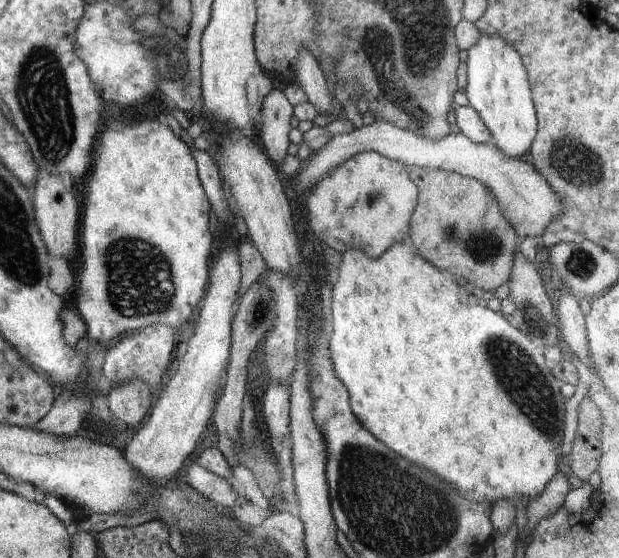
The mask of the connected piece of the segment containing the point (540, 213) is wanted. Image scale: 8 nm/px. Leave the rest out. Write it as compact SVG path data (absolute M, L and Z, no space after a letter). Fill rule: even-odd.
M374 121L373 124L364 125L360 129L354 128L350 133L330 137L318 152L311 154L298 171L300 193L305 193L302 196L306 197L306 194L318 181L323 180L330 170L340 166L355 154L365 151L377 152L411 167L444 169L479 180L490 188L504 218L514 227L516 234L523 238L542 238L550 222L554 222L554 218L562 214L562 198L551 190L546 179L542 178L533 165L524 158L510 158L502 154L493 143L476 144L461 132L450 133L440 140L430 140L410 130L402 130L391 122Z

